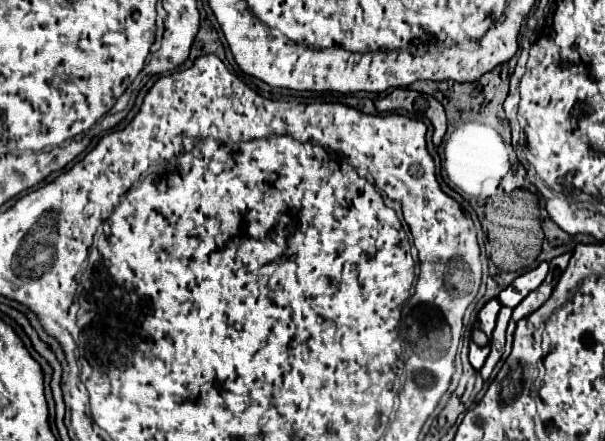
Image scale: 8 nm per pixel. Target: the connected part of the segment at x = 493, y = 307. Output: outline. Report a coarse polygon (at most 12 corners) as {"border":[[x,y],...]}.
{"border":[[490,299],[478,313],[476,325],[488,337],[494,331],[500,301]]}

